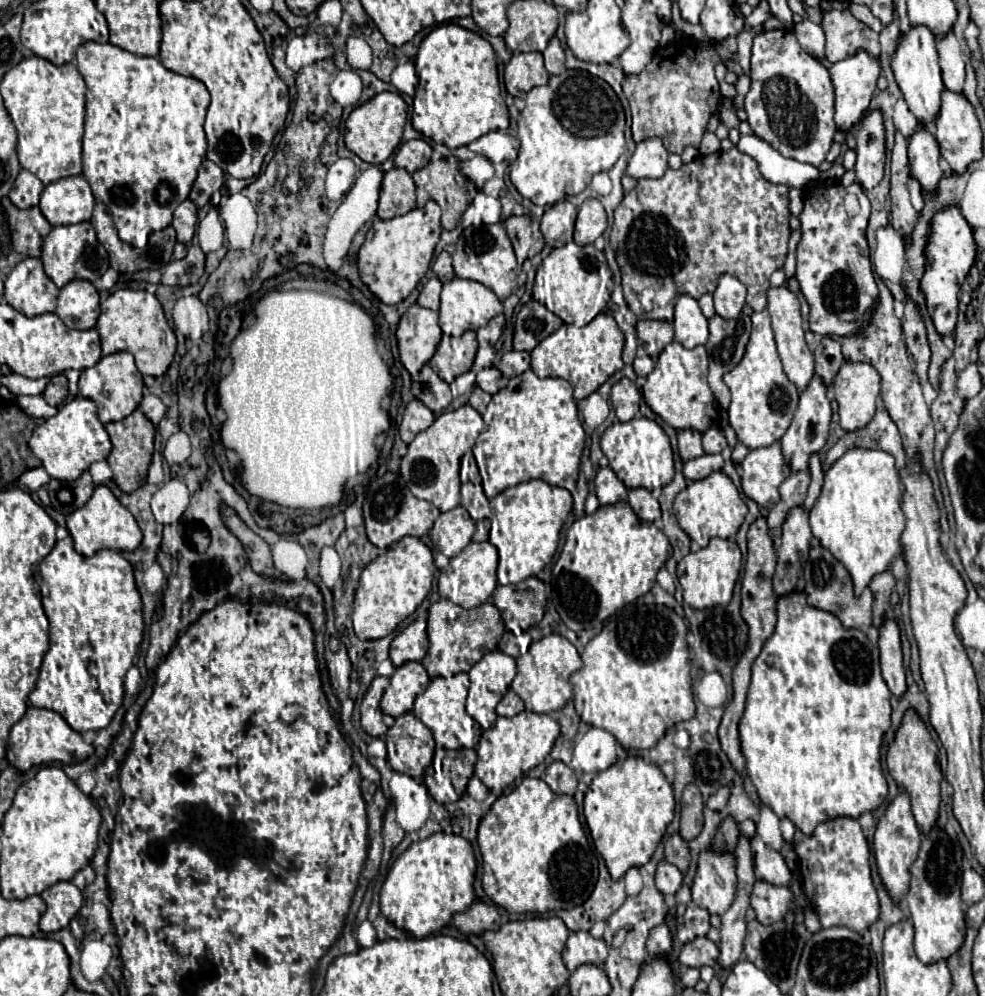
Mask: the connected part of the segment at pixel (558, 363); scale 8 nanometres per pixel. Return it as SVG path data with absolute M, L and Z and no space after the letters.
M599 314L587 326L581 328L573 324L563 324L559 330L549 334L535 346L535 350L531 352L531 370L539 378L557 376L571 382L571 386L575 388L575 400L583 400L593 394L603 382L607 382L609 376L623 368L623 344L623 332L619 330L613 316Z

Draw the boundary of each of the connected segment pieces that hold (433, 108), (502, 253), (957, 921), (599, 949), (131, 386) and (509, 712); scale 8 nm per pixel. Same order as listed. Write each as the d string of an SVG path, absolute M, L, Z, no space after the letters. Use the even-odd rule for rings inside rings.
M471 16L452 22L456 24L441 24L431 30L415 56L419 88L413 96L413 128L433 142L447 148L459 148L491 130L507 130L509 114L500 90L505 64L497 61L493 46L479 36L489 35L475 24Z
M501 224L481 226L481 228L465 228L453 256L453 268L459 278L475 280L491 288L499 300L505 300L515 288L517 288L517 260L513 254L511 240L507 238L507 232Z
M933 828L921 842L919 856L911 866L911 886L905 902L915 926L915 954L923 964L947 960L965 942L965 914L961 910L963 852L945 830Z
M579 930L569 934L569 940L563 950L563 962L573 972L581 964L603 966L603 962L607 960L607 954L609 950L603 940L597 940L589 932Z
M115 352L103 356L95 366L85 368L79 378L79 394L97 404L99 420L103 424L127 418L143 400L143 376L139 374L129 352Z
M507 690L503 700L497 704L497 716L515 716L519 712L523 712L523 700L513 690Z

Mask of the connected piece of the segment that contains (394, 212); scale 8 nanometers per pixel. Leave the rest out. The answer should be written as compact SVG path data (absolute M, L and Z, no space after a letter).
M391 168L385 172L379 196L377 216L383 220L391 220L395 216L403 216L415 208L415 182L407 170Z

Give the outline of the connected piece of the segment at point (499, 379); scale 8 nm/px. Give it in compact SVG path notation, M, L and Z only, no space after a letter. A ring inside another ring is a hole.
M485 368L485 370L477 372L477 386L489 394L499 392L503 386L507 386L507 382L509 380L497 368Z

